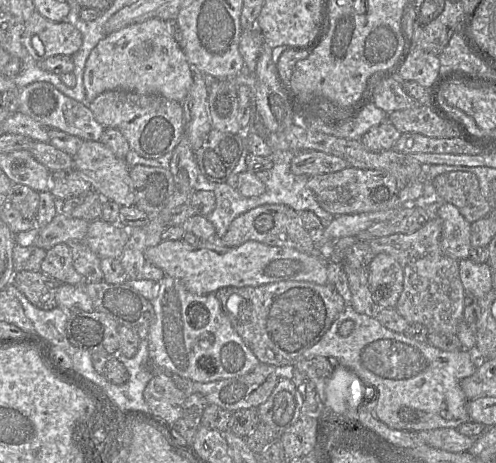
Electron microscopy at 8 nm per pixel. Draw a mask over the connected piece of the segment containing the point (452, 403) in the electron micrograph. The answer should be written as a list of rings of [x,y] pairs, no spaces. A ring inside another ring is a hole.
[[[347,304],[321,339],[302,354],[303,359],[319,356],[333,361],[337,374],[345,374],[352,379],[346,379],[344,382],[346,387],[350,386],[350,391],[356,394],[362,390],[364,399],[367,401],[374,399],[376,394],[373,414],[391,429],[413,432],[439,428],[457,429],[463,423],[471,421],[467,412],[468,400],[461,389],[460,382],[474,374],[477,369],[478,359],[473,351],[461,349],[460,351],[446,352],[427,342],[420,343],[403,333],[387,329],[375,317],[360,314],[354,310],[351,304]],[[346,320],[354,322],[354,329],[348,336],[340,336],[339,326]]]

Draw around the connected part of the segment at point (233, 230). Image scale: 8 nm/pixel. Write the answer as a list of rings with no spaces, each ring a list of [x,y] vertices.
[[[283,204],[262,205],[239,215],[231,222],[221,238],[222,244],[226,247],[237,247],[247,241],[257,241],[269,246],[287,247],[309,255],[322,256],[314,234],[305,229],[298,212]]]

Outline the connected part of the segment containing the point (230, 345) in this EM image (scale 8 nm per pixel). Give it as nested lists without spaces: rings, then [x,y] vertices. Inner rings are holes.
[[[165,275],[151,302],[154,318],[149,325],[148,352],[156,365],[193,381],[212,382],[247,374],[260,363],[233,328],[215,293],[191,293]]]

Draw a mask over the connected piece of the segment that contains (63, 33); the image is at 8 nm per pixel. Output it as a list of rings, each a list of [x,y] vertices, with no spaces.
[[[34,10],[25,22],[22,44],[29,56],[41,62],[56,55],[72,56],[81,47],[81,32],[67,21],[53,22]]]

